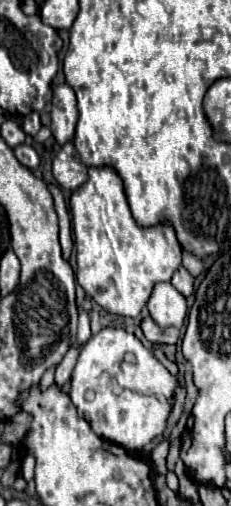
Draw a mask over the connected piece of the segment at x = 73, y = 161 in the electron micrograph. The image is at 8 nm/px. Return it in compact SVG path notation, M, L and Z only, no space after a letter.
M66 143L52 163L52 173L60 187L76 191L88 179L88 167L80 161L72 143Z

